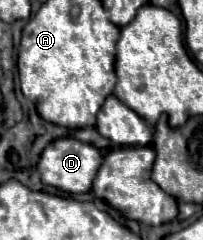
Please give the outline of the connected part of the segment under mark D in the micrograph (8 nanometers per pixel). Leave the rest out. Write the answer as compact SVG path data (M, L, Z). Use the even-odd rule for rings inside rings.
M58 138L44 148L38 162L38 172L44 184L70 194L78 194L78 192L88 192L92 188L92 180L100 164L102 164L102 154L92 144L80 142L76 138Z

